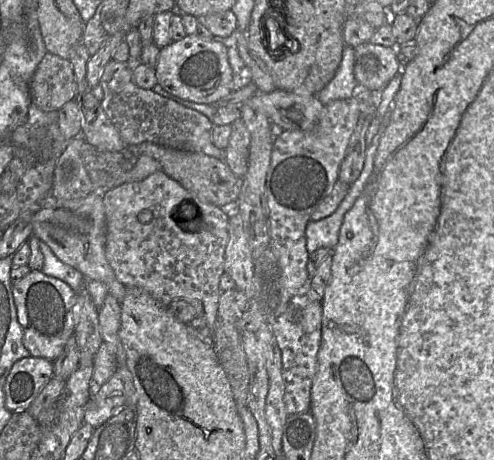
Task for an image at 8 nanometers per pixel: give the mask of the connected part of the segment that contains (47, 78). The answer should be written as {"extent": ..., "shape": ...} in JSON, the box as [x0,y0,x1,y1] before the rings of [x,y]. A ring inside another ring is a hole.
{"extent":[29,53,77,111],"shape":[[[46,53],[29,84],[32,102],[42,111],[58,111],[77,97],[77,83],[69,59]]]}

